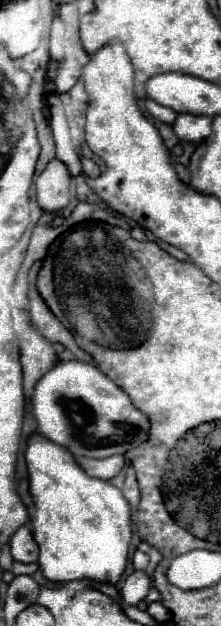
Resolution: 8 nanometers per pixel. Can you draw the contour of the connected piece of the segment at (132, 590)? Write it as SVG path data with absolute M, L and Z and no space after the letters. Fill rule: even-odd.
M136 570L132 572L124 582L122 582L122 604L130 606L130 604L138 604L150 590L152 580L142 572Z

